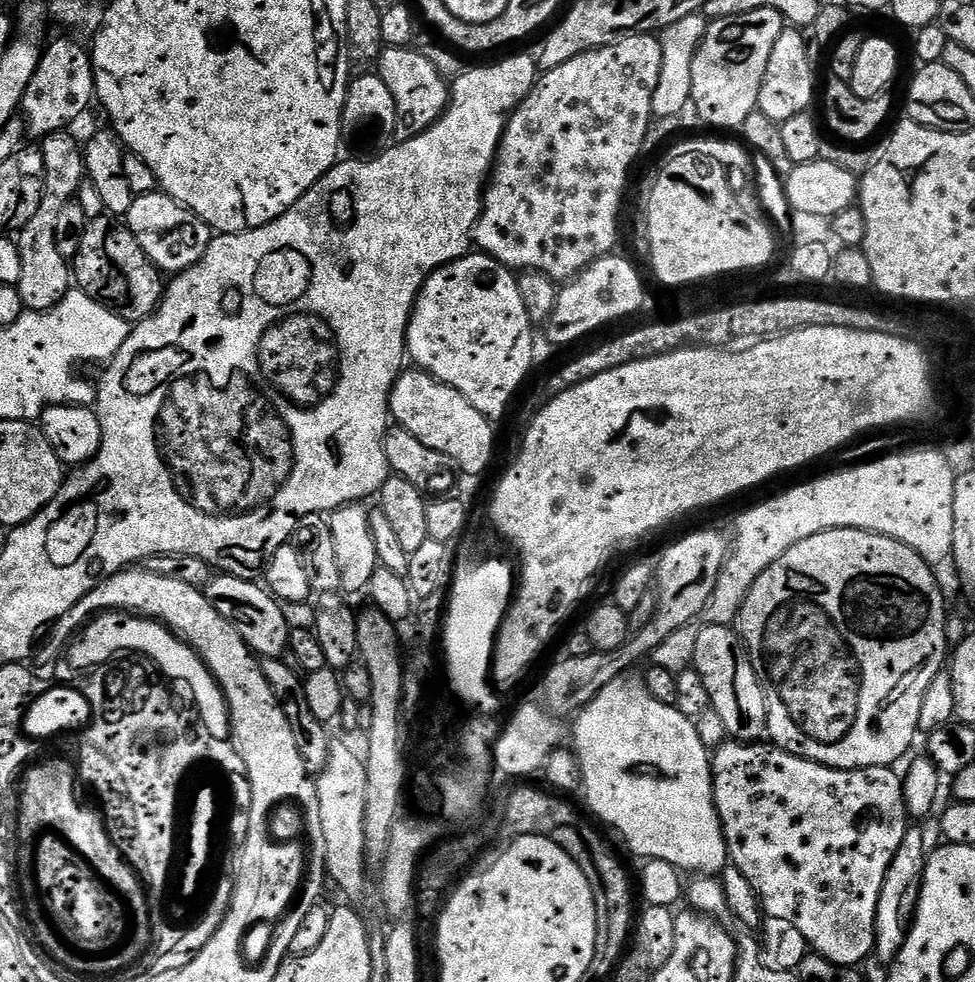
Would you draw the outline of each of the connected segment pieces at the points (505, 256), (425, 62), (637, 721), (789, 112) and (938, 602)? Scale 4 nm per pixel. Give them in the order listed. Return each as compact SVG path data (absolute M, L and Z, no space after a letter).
M626 34L618 43L590 50L586 54L578 54L578 58L570 58L570 62L562 62L562 66L554 66L554 70L543 73L537 79L528 97L517 106L512 117L508 119L504 136L500 139L500 148L496 151L496 163L492 165L484 190L484 205L474 233L475 247L483 255L492 256L499 264L505 264L506 267L519 270L521 273L541 272L551 280L567 282L615 249L612 247L620 236L620 203L624 200L624 187L628 184L628 175L631 174L640 151L645 151L646 134L654 119L654 90L658 90L658 77L662 75L662 46L655 35L648 35Z
M385 47L380 53L378 61L378 75L390 94L394 94L396 107L396 130L394 133L397 141L409 140L422 134L437 120L444 109L448 107L450 84L442 73L436 69L436 64L428 56L415 52L415 47L389 48Z
M625 674L623 676L619 676L618 678L614 678L614 682L610 682L610 686L606 686L603 690L601 690L598 695L596 695L595 698L593 698L591 702L586 705L586 707L580 709L578 715L575 717L575 720L577 719L576 729L574 729L572 732L572 741L570 741L570 744L575 751L578 762L580 763L582 796L585 796L585 798L588 799L588 804L590 807L592 807L593 814L596 816L601 816L601 818L604 819L610 827L617 828L617 830L620 831L621 838L624 839L625 842L628 843L629 846L632 847L638 855L644 856L643 858L647 858L648 860L665 860L666 862L675 864L677 868L683 870L685 873L696 872L692 874L699 874L701 877L704 878L715 877L717 874L720 874L716 872L722 871L724 867L726 869L729 867L730 857L728 855L728 843L726 842L726 838L724 837L724 827L722 827L720 824L720 815L718 814L718 810L716 809L714 794L712 793L712 761L710 759L710 749L706 746L702 746L702 738L698 738L698 730L696 729L696 725L695 723L693 723L693 721L686 719L685 716L683 716L683 714L681 714L679 710L673 705L658 702L658 698L654 698L654 694L650 694L650 690L644 684L643 679L641 679L639 675L632 675L636 674Z
M785 27L784 32L774 42L774 51L770 54L770 62L766 62L766 74L762 78L762 90L758 90L759 112L773 120L776 125L785 124L794 114L802 114L811 109L812 99L818 96L818 80L816 84L816 72L812 69L812 60L808 57L808 44L804 41L805 34L799 27Z
M835 528L814 534L798 546L790 546L778 562L774 562L757 578L748 591L744 605L740 607L738 631L743 639L748 657L754 666L756 676L766 698L768 711L767 739L795 756L824 764L827 768L887 768L907 754L916 740L920 728L920 715L924 712L924 695L936 680L936 675L946 664L950 652L946 611L944 612L944 592L936 581L933 565L923 560L910 546L889 536L874 534L857 528Z

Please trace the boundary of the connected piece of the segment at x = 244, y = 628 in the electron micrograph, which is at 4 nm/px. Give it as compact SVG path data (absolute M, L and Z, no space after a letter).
M227 574L213 575L211 582L202 589L204 597L226 618L236 625L238 634L248 643L248 647L260 658L280 658L289 651L289 626L282 615L281 603L256 580L243 580Z

